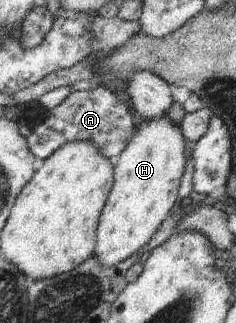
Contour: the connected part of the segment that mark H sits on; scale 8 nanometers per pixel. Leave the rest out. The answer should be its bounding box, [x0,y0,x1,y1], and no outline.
[95,116,189,266]

